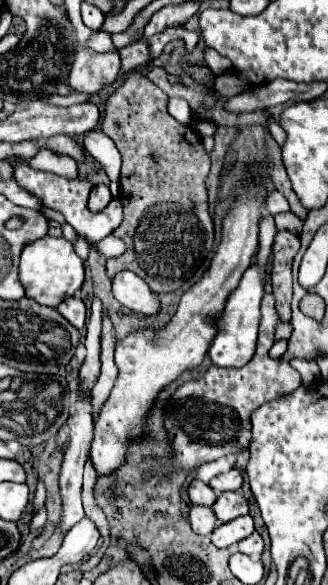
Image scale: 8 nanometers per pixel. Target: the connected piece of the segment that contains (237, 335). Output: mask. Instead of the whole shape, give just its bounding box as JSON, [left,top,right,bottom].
[208,216,276,368]

